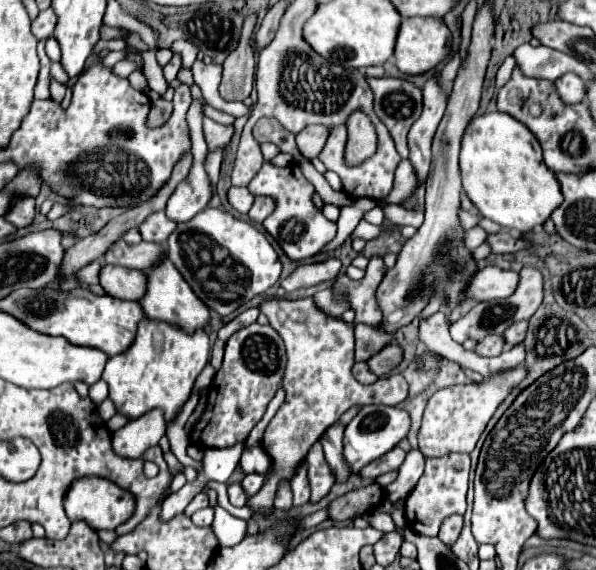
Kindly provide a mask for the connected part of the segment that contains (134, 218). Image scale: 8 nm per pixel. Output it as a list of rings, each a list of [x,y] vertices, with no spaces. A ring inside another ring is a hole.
[[[186,154],[178,164],[176,164],[176,168],[174,168],[174,172],[172,172],[172,176],[170,176],[170,180],[168,180],[168,184],[152,198],[152,200],[148,200],[146,204],[142,204],[142,206],[134,206],[134,208],[128,208],[124,214],[120,214],[120,216],[116,216],[116,218],[112,218],[102,230],[98,230],[96,234],[92,234],[92,236],[88,236],[88,238],[82,238],[82,240],[78,240],[72,248],[68,248],[66,250],[66,254],[64,254],[64,262],[62,262],[62,274],[64,276],[70,276],[70,274],[74,274],[76,270],[80,270],[82,266],[86,266],[86,264],[90,264],[90,262],[94,262],[94,260],[98,260],[100,256],[104,256],[104,252],[116,242],[116,240],[120,240],[122,238],[122,234],[128,230],[128,228],[134,228],[134,226],[140,226],[144,220],[146,220],[146,216],[148,214],[152,214],[152,212],[156,212],[156,210],[164,210],[164,206],[166,206],[166,200],[170,198],[170,194],[174,192],[174,188],[178,186],[178,182],[180,180],[184,180],[186,176],[188,176],[188,170],[190,170],[190,166],[192,166],[192,158],[190,158],[190,154]]]

